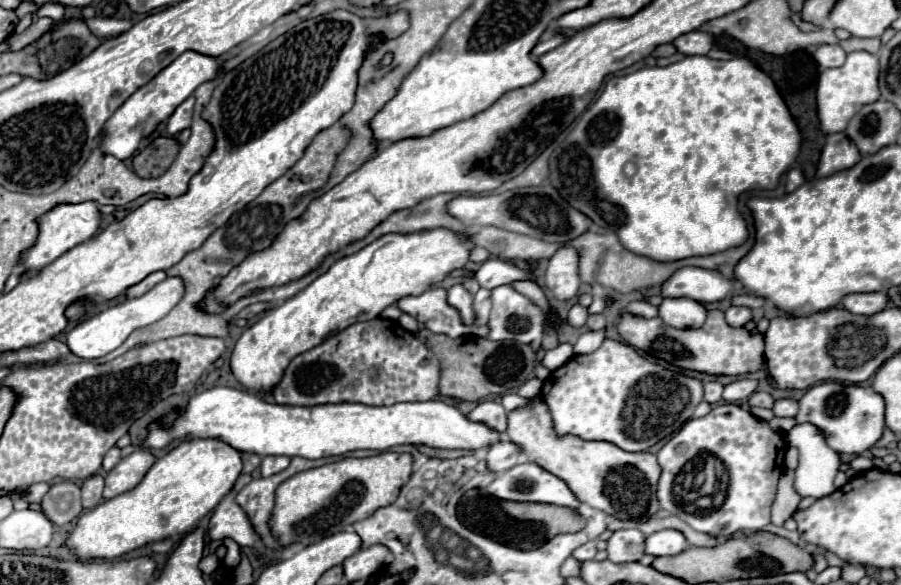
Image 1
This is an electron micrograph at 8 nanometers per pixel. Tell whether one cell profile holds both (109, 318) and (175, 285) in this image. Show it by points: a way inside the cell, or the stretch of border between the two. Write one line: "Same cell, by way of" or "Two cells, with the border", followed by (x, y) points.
Same cell, by way of (142, 306)

